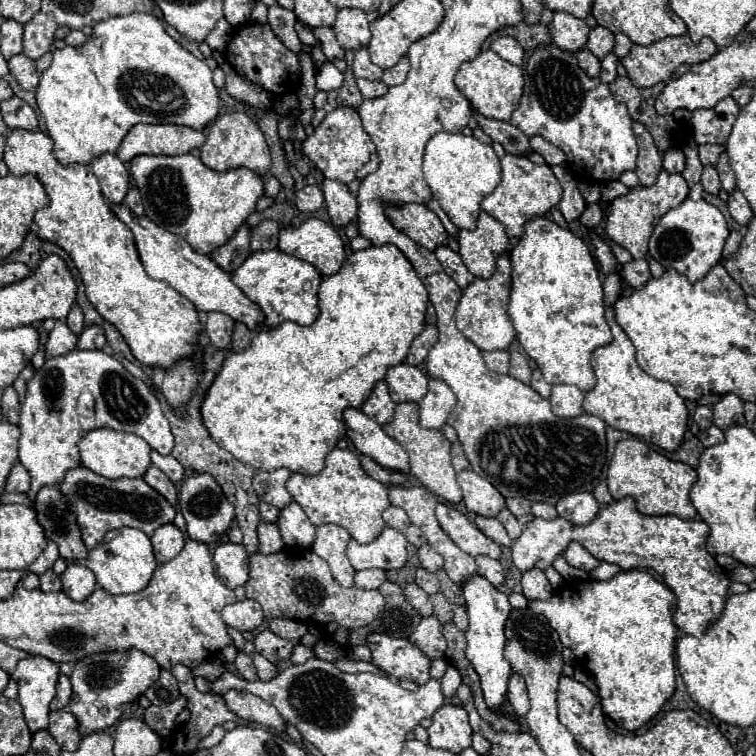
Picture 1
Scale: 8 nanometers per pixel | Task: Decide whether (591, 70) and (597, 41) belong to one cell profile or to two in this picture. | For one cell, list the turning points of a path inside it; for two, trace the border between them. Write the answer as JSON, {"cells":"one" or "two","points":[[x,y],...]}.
{"cells":"two","points":[[586,47],[588,50],[590,50],[590,52],[592,52],[592,54],[594,54],[594,56],[597,56],[601,61]]}

